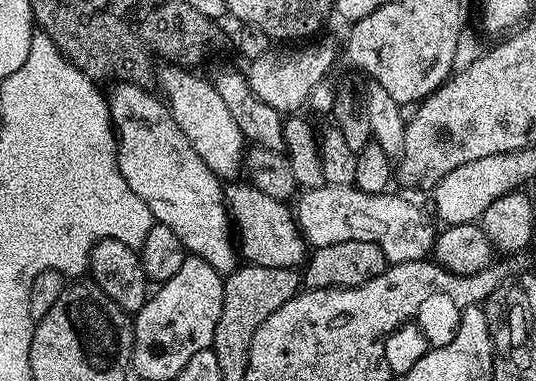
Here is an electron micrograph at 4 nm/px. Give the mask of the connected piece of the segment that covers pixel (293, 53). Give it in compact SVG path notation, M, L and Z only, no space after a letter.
M321 40L306 42L301 46L278 46L260 58L249 61L248 75L256 98L264 98L264 102L268 102L268 106L277 112L297 113L301 109L298 107L307 103L312 88L331 75L330 67L333 66L334 59L340 56L339 45L337 48L332 41Z

